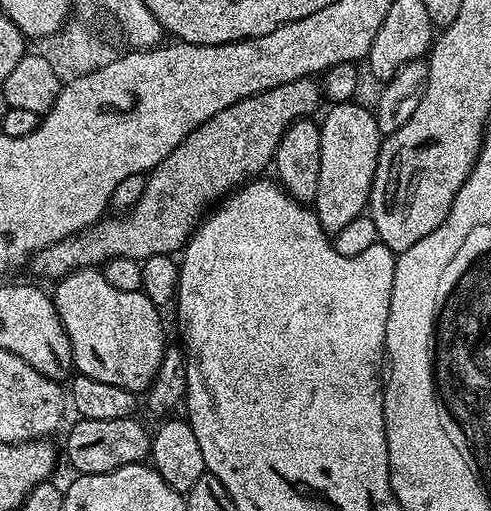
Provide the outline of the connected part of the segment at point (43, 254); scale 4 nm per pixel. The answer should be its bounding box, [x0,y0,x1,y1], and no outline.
[29,77,320,281]

